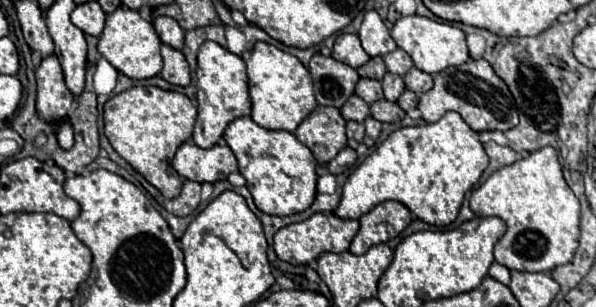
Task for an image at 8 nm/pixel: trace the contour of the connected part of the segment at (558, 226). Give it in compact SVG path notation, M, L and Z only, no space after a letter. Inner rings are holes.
M551 146L493 172L473 190L469 202L477 216L499 216L507 224L507 234L495 244L495 262L501 266L519 272L551 272L573 258L579 238L579 200L565 184Z

